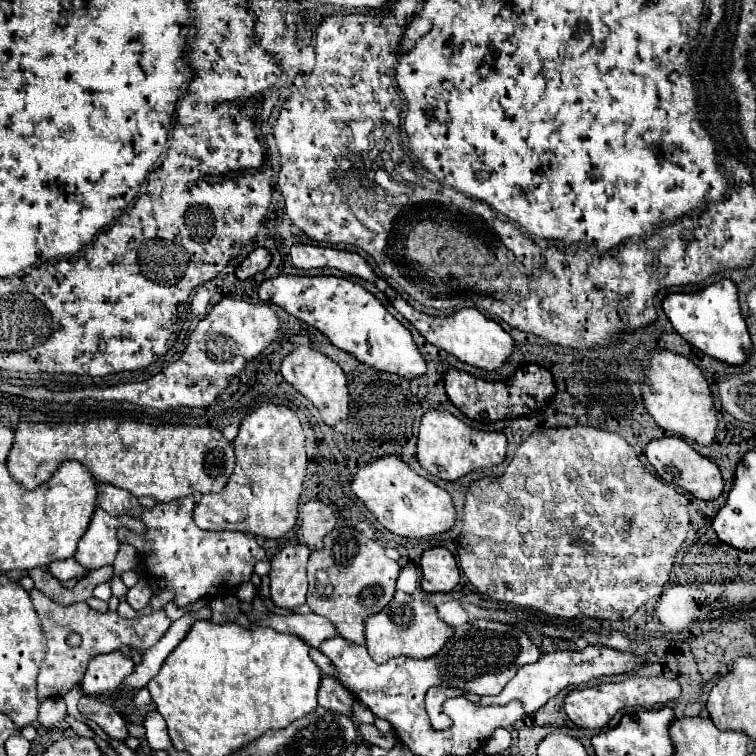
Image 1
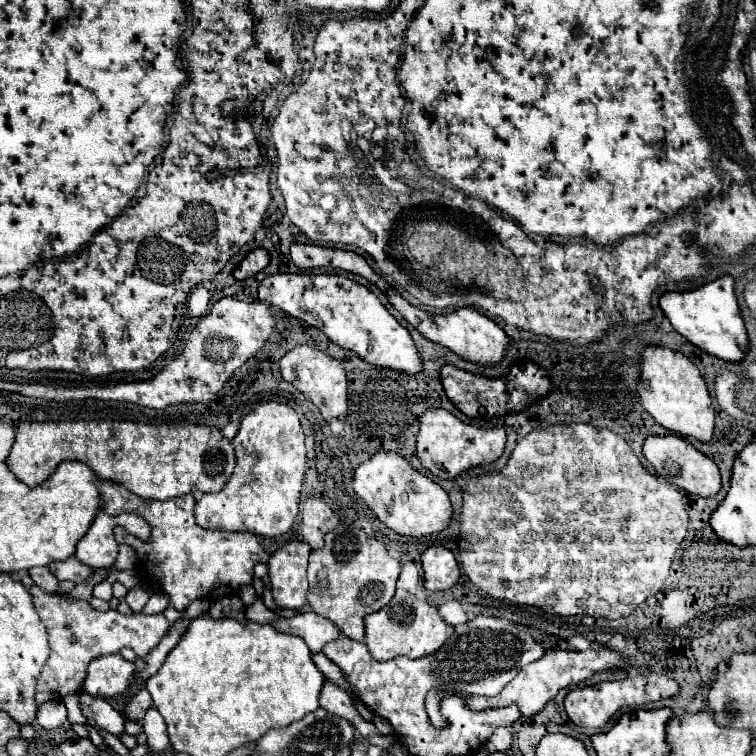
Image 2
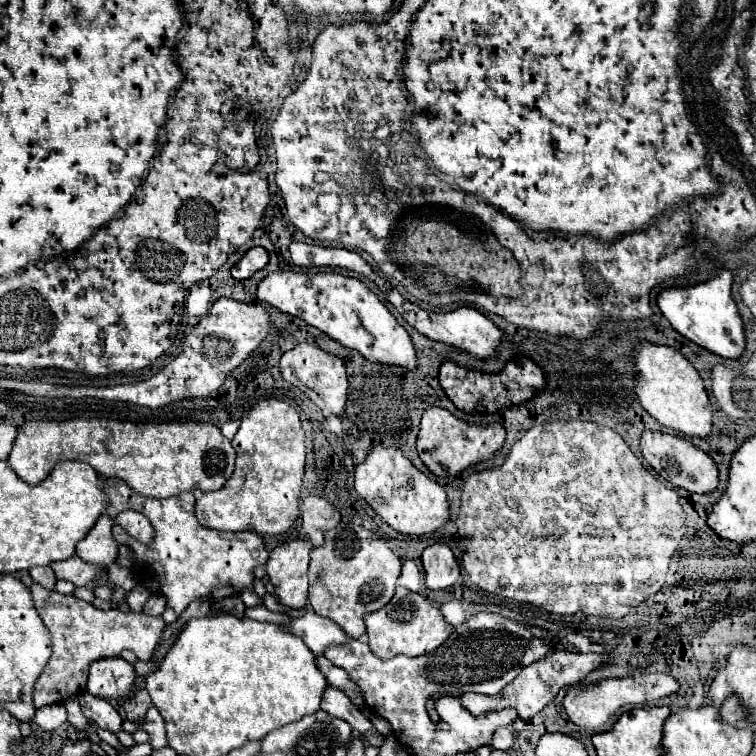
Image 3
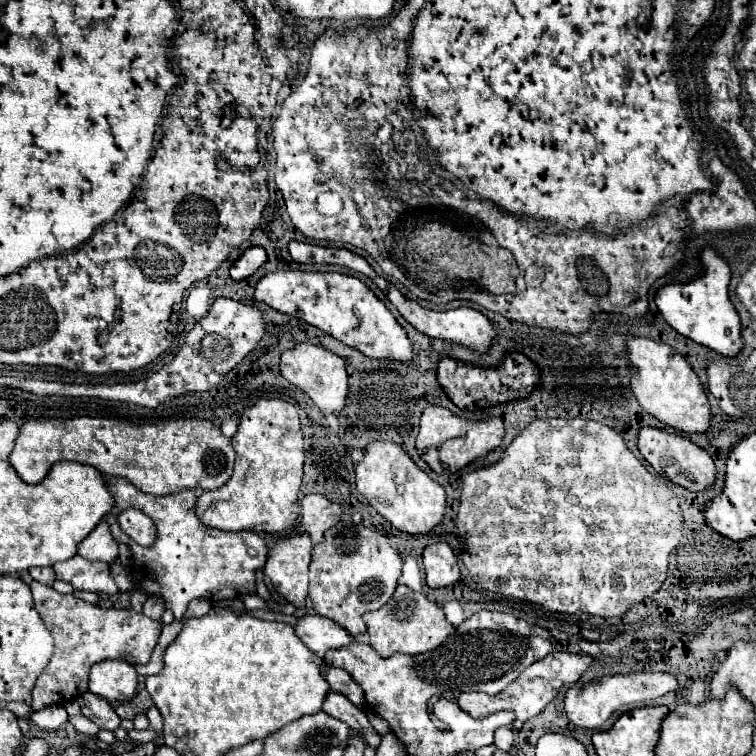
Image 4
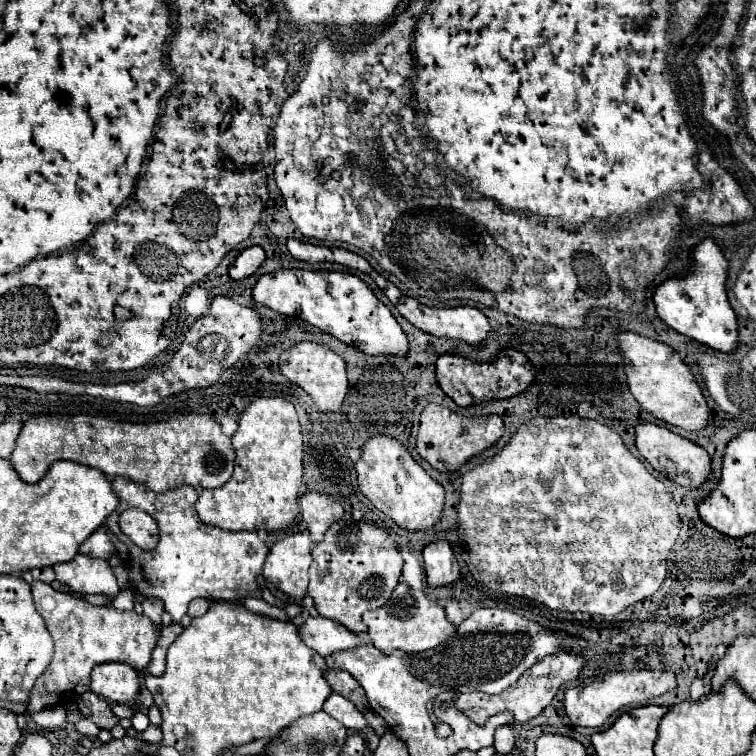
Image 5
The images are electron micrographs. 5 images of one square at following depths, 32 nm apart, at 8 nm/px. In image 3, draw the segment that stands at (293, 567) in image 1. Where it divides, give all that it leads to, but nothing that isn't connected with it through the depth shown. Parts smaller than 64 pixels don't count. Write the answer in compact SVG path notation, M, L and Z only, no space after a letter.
M294 538L270 552L270 558L266 562L266 574L270 576L270 582L274 586L274 594L280 598L282 604L290 608L304 608L308 598L308 562L310 562L310 550L312 544L308 538Z

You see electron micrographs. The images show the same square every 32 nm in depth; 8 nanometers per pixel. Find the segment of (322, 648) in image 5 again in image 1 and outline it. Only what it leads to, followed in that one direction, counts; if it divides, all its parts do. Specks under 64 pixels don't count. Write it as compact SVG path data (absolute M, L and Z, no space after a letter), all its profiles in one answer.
M310 612L310 614L290 614L290 616L272 614L270 618L266 618L262 622L256 622L256 624L270 626L276 632L294 634L294 636L302 638L312 648L320 648L320 644L324 640L330 640L330 636L338 636L334 624L328 618L318 616L314 612Z

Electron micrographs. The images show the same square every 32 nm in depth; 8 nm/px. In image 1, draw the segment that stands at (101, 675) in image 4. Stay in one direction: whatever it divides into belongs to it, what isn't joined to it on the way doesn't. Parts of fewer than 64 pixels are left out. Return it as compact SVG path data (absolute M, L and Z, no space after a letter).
M122 652L96 656L90 660L82 680L82 690L88 696L110 696L124 688L126 676L134 670L134 662Z

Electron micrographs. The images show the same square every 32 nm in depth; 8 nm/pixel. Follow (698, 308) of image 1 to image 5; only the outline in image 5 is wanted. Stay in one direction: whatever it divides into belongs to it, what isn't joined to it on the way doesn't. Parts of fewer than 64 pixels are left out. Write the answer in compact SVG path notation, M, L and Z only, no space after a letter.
M704 238L698 242L692 252L692 268L682 274L664 280L662 284L656 286L654 290L654 304L656 312L662 322L666 322L672 330L706 344L714 350L720 352L732 352L738 346L738 318L726 298L724 282L726 282L726 272L728 264L716 246L714 238Z

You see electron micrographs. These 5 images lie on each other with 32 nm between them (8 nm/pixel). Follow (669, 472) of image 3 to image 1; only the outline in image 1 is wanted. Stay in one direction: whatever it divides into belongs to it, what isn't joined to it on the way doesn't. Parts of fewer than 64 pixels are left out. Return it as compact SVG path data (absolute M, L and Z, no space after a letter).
M664 436L664 438L650 440L646 444L644 454L646 454L648 462L656 468L656 472L658 472L658 476L662 480L684 488L686 492L694 494L696 498L702 498L702 500L716 498L724 488L724 482L722 482L718 466L712 460L708 460L706 456L698 454L686 440L682 440L678 436Z

